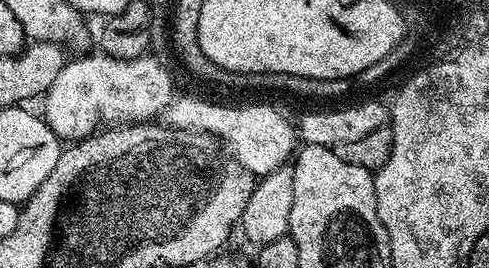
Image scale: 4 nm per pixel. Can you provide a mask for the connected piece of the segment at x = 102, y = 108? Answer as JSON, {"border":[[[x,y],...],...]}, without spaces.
{"border":[[[78,55],[75,59],[67,60],[66,66],[62,68],[60,73],[56,75],[56,79],[52,79],[52,85],[48,87],[46,93],[44,94],[44,102],[46,101],[46,113],[44,112],[44,120],[47,125],[49,125],[50,130],[54,132],[54,134],[61,134],[62,129],[62,119],[68,119],[69,123],[72,125],[82,125],[84,127],[88,125],[94,124],[96,121],[106,121],[110,123],[120,123],[129,119],[135,119],[138,121],[142,121],[145,119],[154,119],[154,117],[163,112],[169,106],[172,98],[175,96],[174,89],[170,86],[170,73],[165,69],[164,66],[161,65],[160,62],[157,61],[156,58],[150,57],[151,55],[143,55],[141,57],[133,57],[131,61],[125,61],[124,59],[116,59],[115,57],[107,57],[105,55],[97,55],[98,57],[80,57],[84,55]]]}

